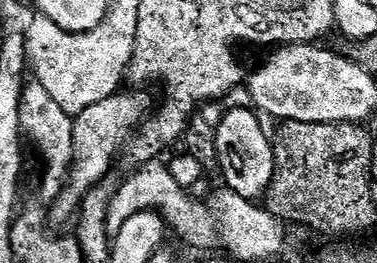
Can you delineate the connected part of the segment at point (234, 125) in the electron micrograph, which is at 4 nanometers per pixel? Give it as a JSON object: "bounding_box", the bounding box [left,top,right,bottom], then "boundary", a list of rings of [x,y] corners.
{"bounding_box":[214,107,275,202],"boundary":[[[250,107],[247,108],[229,109],[219,122],[217,120],[214,129],[219,159],[218,171],[223,172],[222,183],[239,194],[241,198],[255,202],[266,193],[269,182],[273,178],[275,149],[269,139],[269,132],[267,136],[262,122],[255,120],[256,113]]]}

